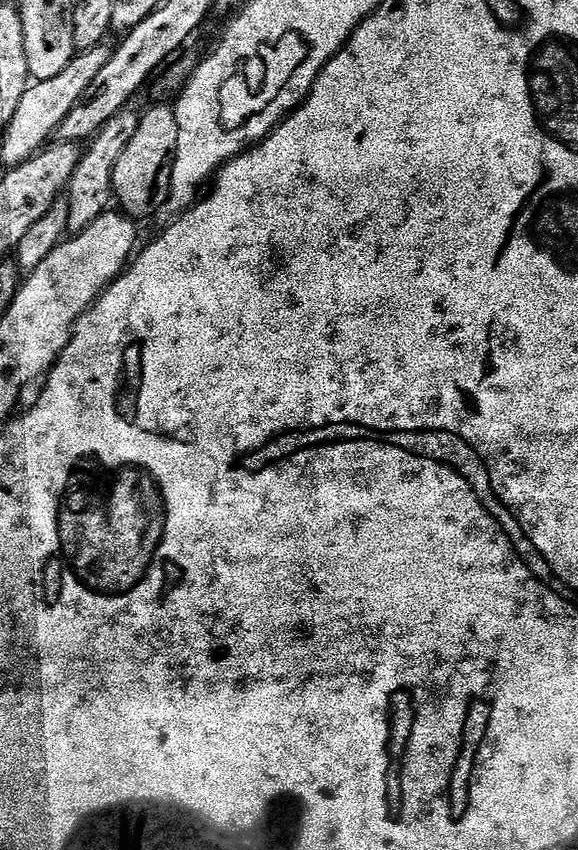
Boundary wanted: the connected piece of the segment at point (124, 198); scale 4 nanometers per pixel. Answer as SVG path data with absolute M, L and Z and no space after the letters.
M160 102L157 108L152 108L147 113L141 115L138 122L138 130L134 130L134 138L126 142L126 150L122 150L122 155L118 157L118 162L114 166L112 175L112 195L119 211L129 218L136 216L148 216L152 211L159 209L163 205L168 194L168 183L172 173L172 159L176 156L176 143L178 142L178 118L167 103Z

